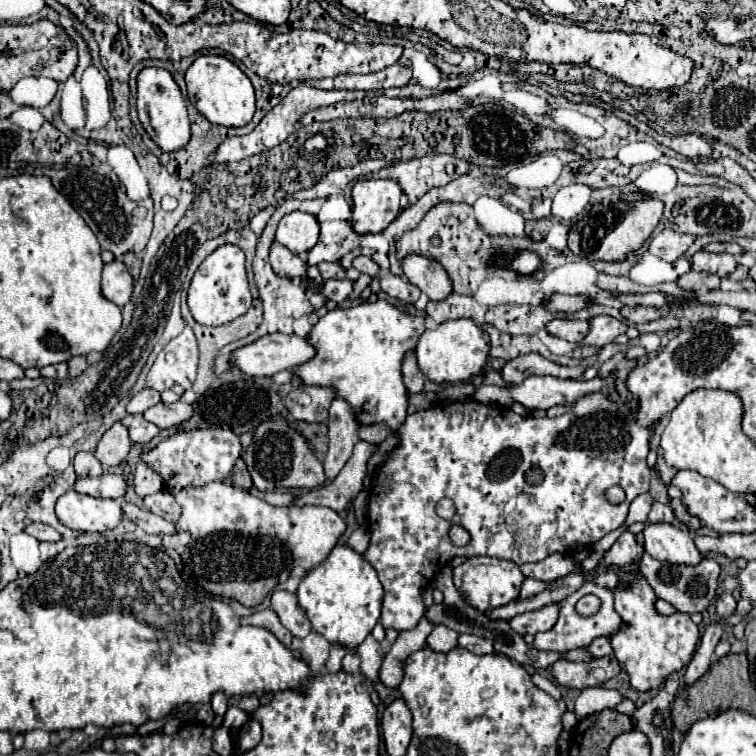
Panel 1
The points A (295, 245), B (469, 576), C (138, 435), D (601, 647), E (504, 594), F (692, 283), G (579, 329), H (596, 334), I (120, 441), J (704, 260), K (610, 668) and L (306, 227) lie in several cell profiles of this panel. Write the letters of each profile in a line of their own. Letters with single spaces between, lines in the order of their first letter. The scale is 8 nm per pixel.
A L
B E
C
D
F
G
H
I
J
K

